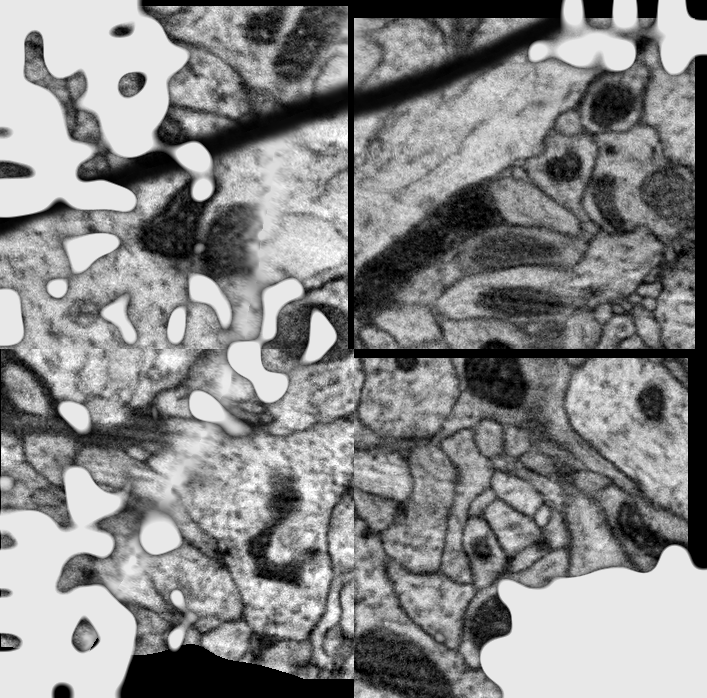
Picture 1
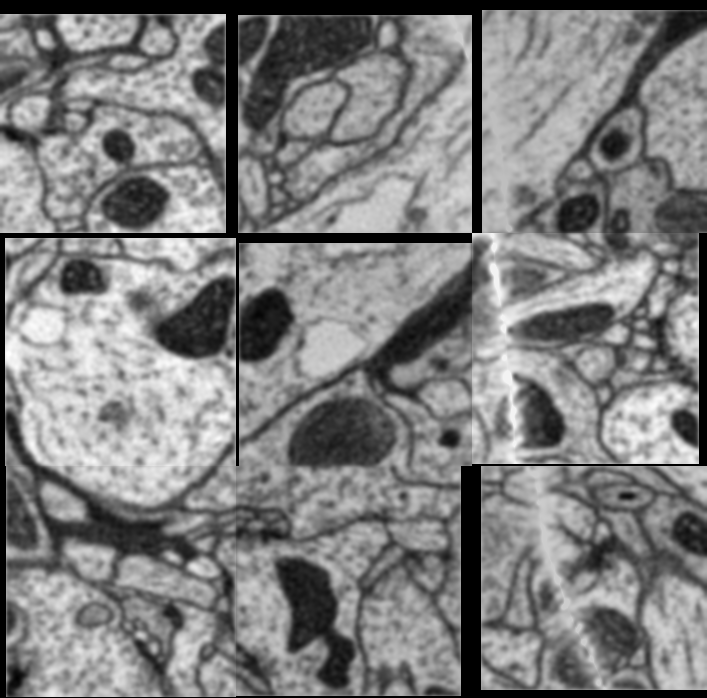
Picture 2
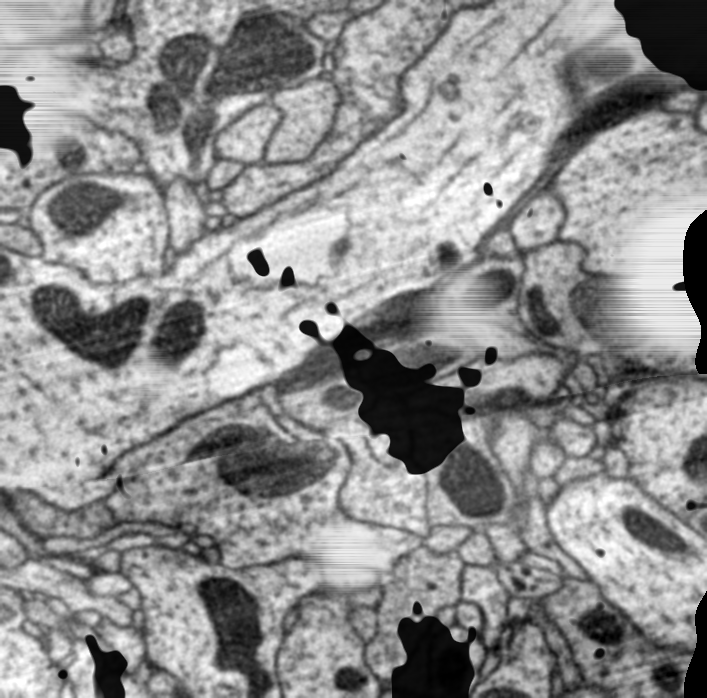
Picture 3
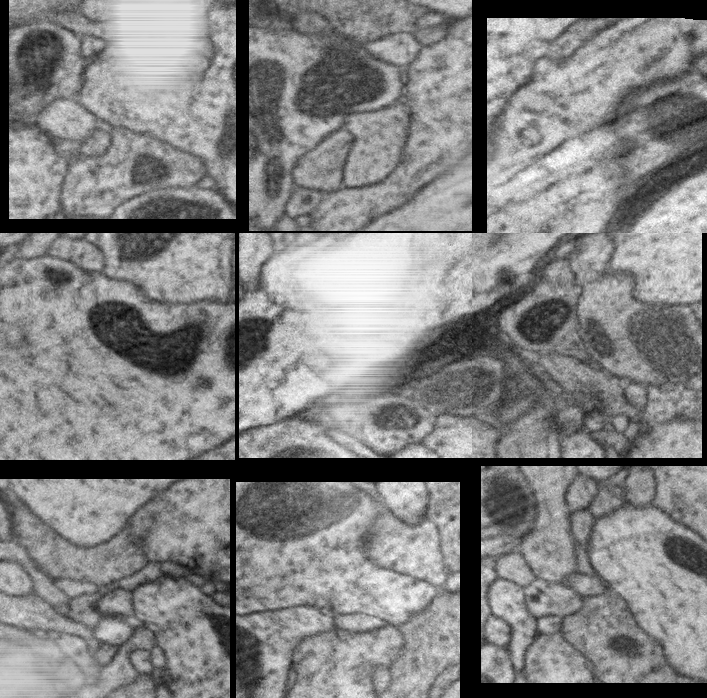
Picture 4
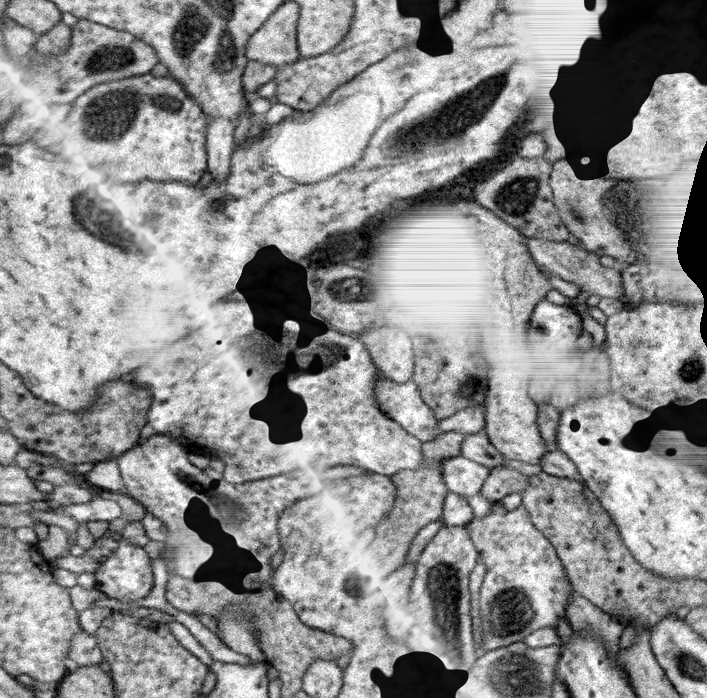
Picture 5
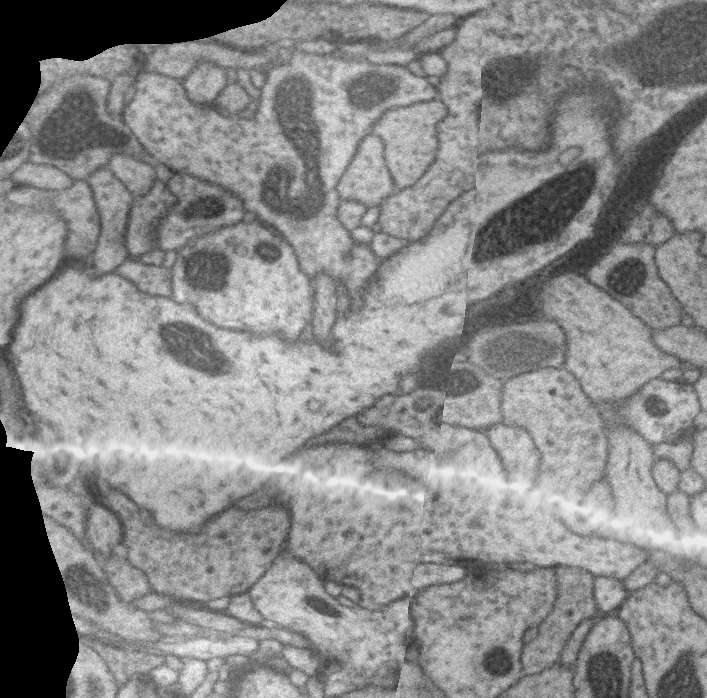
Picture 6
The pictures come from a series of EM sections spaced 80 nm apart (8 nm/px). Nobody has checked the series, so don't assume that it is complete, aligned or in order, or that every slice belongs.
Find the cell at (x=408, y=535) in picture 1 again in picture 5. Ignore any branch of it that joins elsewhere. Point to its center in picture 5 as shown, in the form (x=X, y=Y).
(x=420, y=493)

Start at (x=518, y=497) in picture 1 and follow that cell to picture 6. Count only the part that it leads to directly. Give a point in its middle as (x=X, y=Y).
(x=395, y=524)

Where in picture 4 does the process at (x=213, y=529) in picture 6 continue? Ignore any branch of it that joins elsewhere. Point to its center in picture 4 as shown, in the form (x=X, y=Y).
(x=109, y=564)

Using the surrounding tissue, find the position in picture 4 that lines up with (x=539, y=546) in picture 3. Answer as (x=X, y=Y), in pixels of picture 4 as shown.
(x=571, y=565)

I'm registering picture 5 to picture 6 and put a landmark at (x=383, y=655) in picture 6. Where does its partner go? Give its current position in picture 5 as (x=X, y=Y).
(x=244, y=534)

